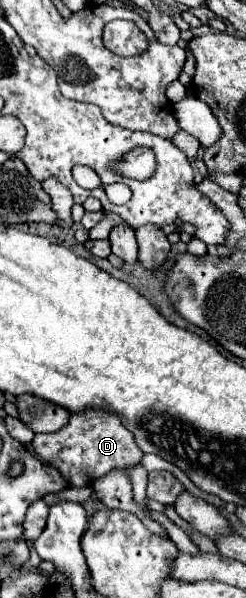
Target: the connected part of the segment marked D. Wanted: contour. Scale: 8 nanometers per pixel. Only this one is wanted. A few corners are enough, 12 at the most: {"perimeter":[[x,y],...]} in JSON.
{"perimeter":[[105,412],[35,434],[37,456],[89,486],[141,462],[131,432]]}

